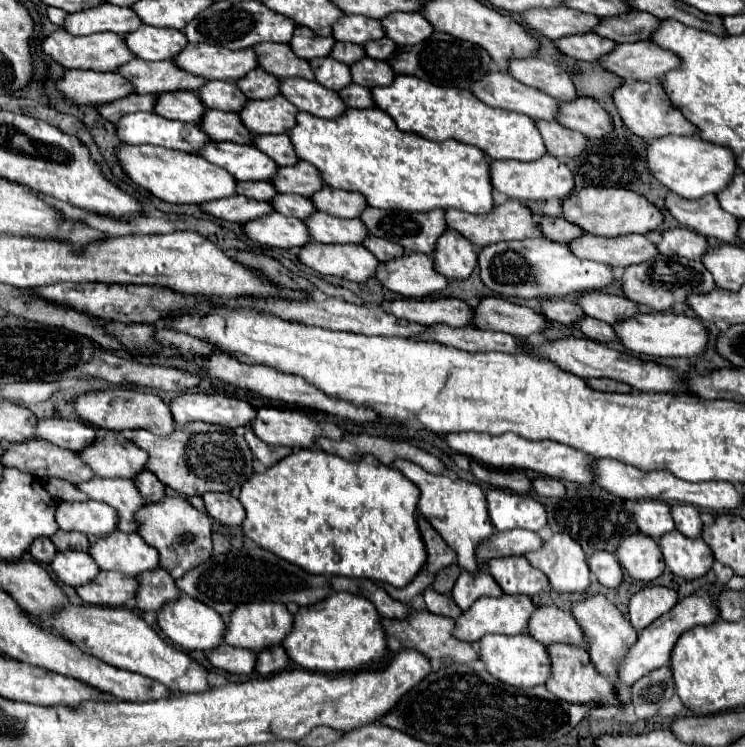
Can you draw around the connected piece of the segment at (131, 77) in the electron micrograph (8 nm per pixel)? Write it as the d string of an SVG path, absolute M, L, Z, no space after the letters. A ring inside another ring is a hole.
M132 59L128 65L122 65L116 73L128 79L134 87L134 93L166 93L166 91L198 91L206 79L192 77L190 73L178 69L172 61L144 61Z

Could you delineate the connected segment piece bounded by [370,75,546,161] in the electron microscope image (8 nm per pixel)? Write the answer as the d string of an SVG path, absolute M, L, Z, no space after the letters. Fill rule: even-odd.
M396 75L390 85L374 87L370 91L378 109L386 111L406 133L416 133L430 141L456 139L460 143L476 145L490 159L534 161L546 155L546 147L542 143L538 127L530 117L516 111L488 107L466 89L438 87L418 77Z

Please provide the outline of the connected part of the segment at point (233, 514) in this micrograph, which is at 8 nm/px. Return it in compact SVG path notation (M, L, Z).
M204 493L202 495L206 511L212 519L224 523L224 525L240 525L246 517L244 507L238 499L234 499L230 493Z

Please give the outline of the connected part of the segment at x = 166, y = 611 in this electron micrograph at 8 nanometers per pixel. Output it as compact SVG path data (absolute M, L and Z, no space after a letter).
M180 593L178 599L168 601L160 611L156 613L158 627L164 631L164 635L176 645L186 651L210 651L222 643L222 633L224 633L224 621L222 617L212 611L208 605L196 601L194 597L188 597Z

